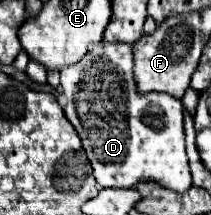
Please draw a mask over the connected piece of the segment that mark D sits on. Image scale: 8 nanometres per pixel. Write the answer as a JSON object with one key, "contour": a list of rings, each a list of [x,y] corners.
{"contour":[[[107,41],[91,45],[83,61],[61,69],[61,91],[67,97],[65,117],[83,141],[83,149],[93,165],[93,175],[99,187],[135,187],[141,179],[147,179],[183,193],[191,187],[191,173],[185,155],[183,105],[179,99],[167,97],[167,93],[139,93],[135,89],[133,65],[131,45],[107,45]]]}

